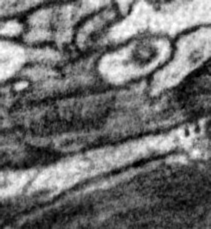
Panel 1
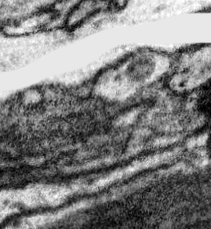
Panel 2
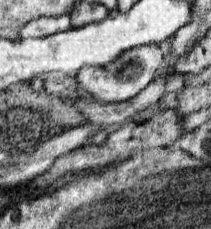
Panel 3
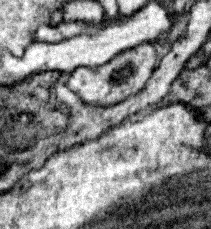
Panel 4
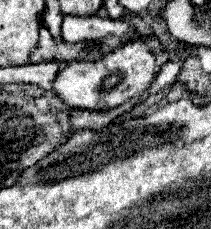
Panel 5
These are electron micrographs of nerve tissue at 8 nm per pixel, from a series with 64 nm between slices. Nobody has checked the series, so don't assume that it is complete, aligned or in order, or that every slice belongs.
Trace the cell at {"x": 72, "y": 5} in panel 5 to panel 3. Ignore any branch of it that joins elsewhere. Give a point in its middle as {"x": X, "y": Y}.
{"x": 87, "y": 13}

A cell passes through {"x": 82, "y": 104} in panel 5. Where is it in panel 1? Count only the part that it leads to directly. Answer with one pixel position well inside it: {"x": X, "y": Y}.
{"x": 119, "y": 68}

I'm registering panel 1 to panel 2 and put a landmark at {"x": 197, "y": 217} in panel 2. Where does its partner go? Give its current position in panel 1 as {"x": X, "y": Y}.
{"x": 195, "y": 211}

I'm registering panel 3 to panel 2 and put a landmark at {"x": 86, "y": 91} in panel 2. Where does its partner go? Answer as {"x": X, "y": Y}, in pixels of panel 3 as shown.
{"x": 82, "y": 76}

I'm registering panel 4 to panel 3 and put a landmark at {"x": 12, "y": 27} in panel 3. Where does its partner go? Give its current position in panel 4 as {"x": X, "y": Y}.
{"x": 12, "y": 31}

